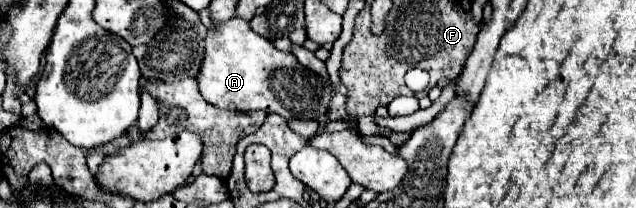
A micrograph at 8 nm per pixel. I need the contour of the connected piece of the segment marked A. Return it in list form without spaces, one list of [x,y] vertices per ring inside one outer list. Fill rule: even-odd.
[[[231,18],[215,24],[215,30],[205,38],[205,58],[197,76],[203,98],[225,110],[265,110],[283,116],[285,120],[325,120],[335,92],[331,82],[325,82],[315,72],[297,62],[291,52],[277,50],[267,38],[255,34],[249,22]]]

